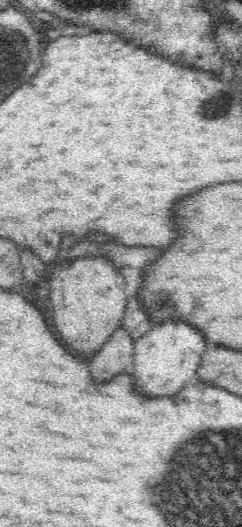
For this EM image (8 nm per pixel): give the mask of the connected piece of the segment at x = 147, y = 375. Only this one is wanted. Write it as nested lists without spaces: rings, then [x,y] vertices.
[[[168,318],[166,322],[156,323],[152,330],[135,340],[133,366],[134,384],[138,392],[148,396],[174,396],[188,382],[197,379],[200,357],[208,344],[200,330],[184,320]]]

